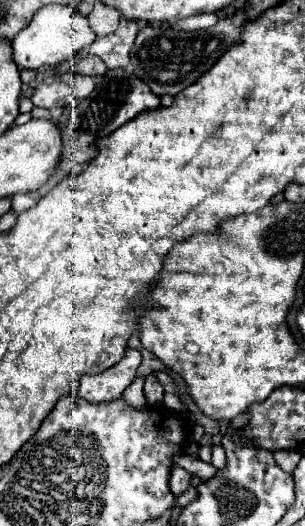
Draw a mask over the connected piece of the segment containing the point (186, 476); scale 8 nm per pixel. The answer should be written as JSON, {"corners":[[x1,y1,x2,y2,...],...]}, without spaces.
{"corners":[[173,466,171,468,171,476,169,476,169,488,175,496,179,496,187,486,189,486,189,480,191,480,191,474,179,466]]}

